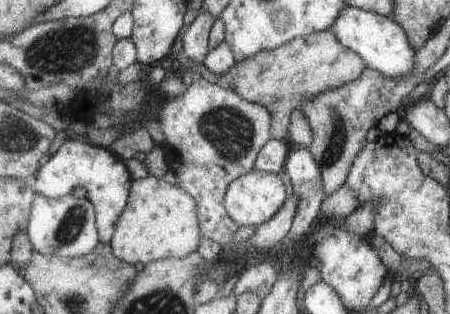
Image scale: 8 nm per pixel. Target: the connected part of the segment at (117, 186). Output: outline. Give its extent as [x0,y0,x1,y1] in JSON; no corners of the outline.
[31,139,133,244]

